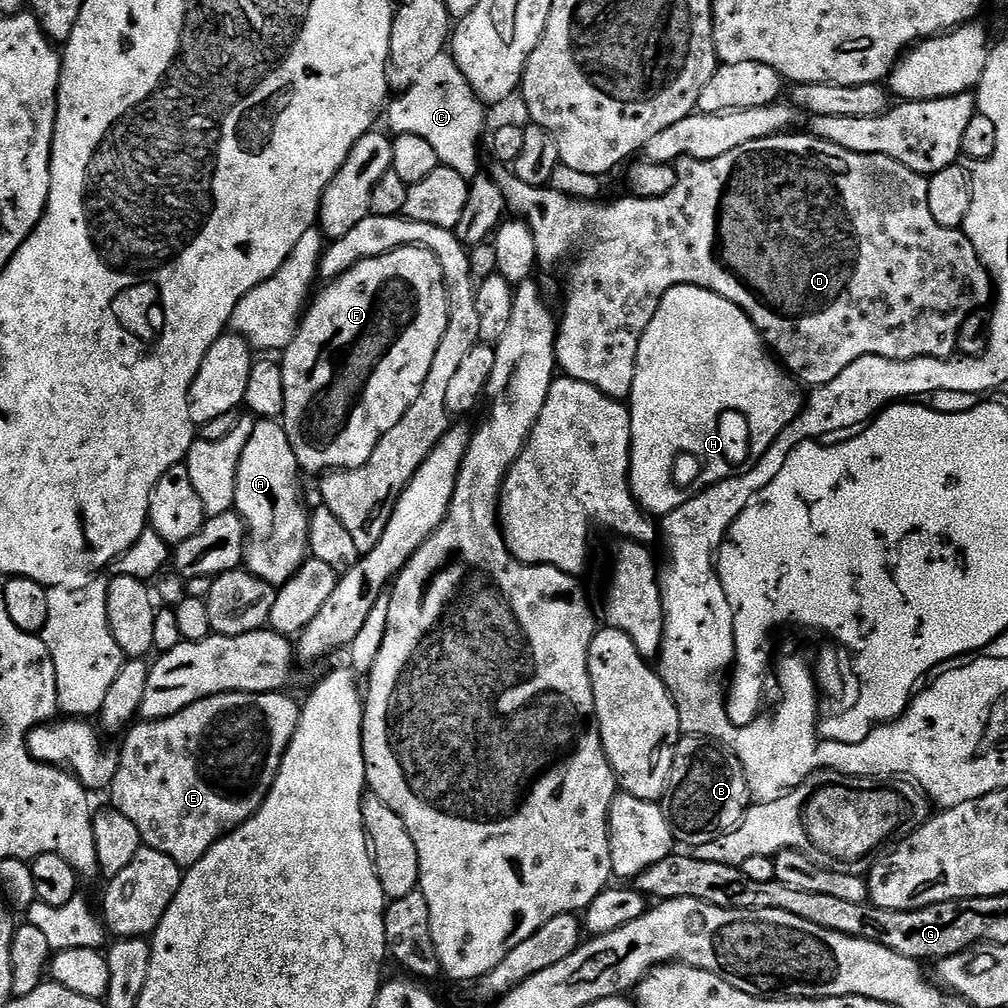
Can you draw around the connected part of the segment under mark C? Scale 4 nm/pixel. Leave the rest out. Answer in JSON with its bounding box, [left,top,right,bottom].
[386,54,485,181]

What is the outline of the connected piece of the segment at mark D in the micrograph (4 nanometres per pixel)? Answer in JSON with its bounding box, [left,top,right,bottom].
[491,134,994,401]

